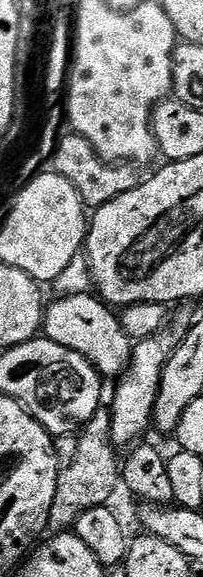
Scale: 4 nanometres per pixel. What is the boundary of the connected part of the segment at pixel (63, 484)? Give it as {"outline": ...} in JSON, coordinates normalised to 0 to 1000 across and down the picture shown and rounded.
{"outline":[[[502,707],[429,728],[419,737],[350,752],[305,752],[276,761],[281,844],[251,873],[241,919],[340,922],[374,913],[389,894],[473,877],[512,877],[537,861],[586,849],[586,780],[547,756],[547,716]]]}

